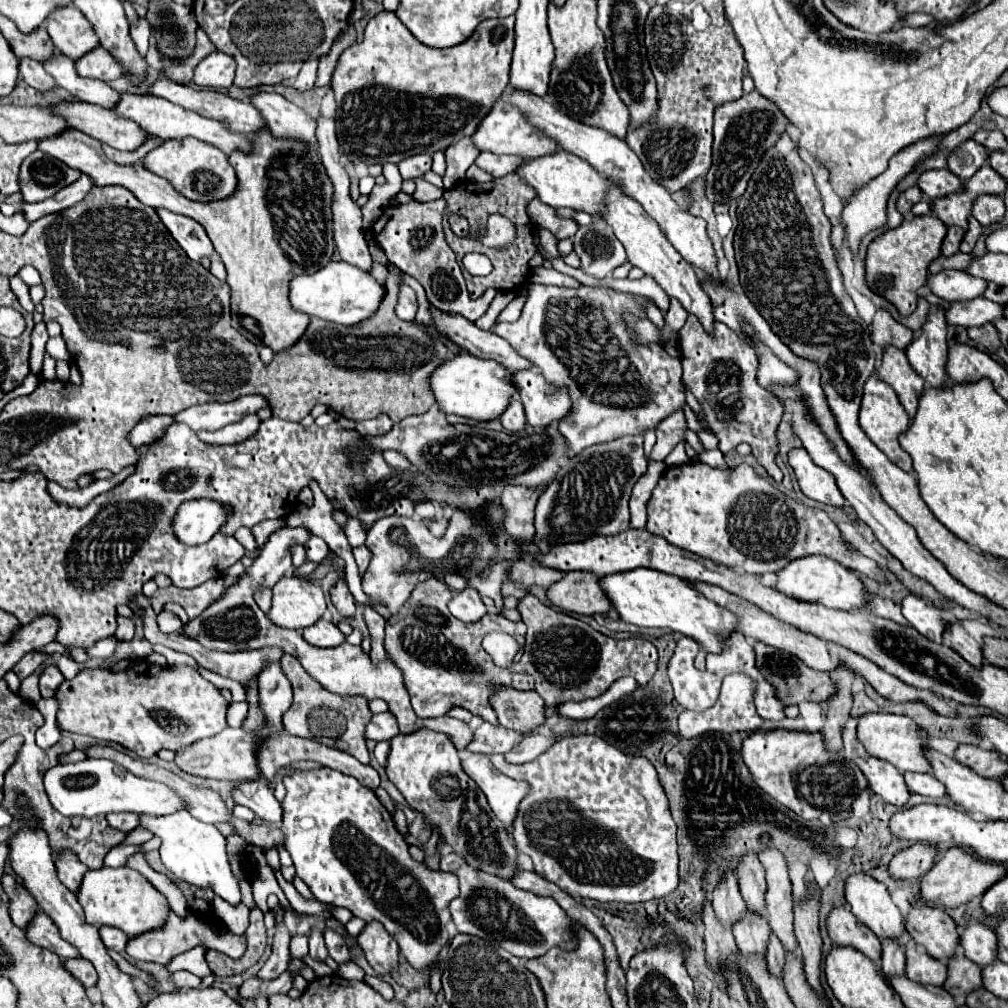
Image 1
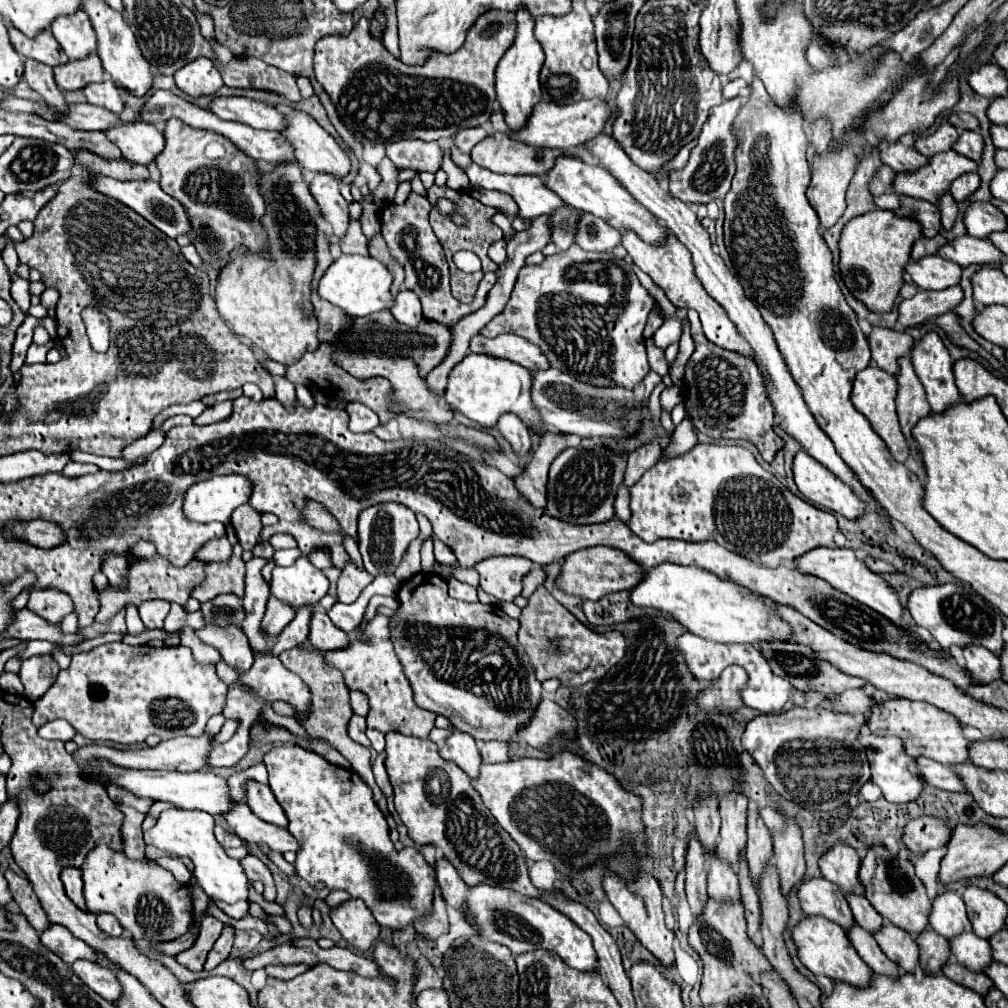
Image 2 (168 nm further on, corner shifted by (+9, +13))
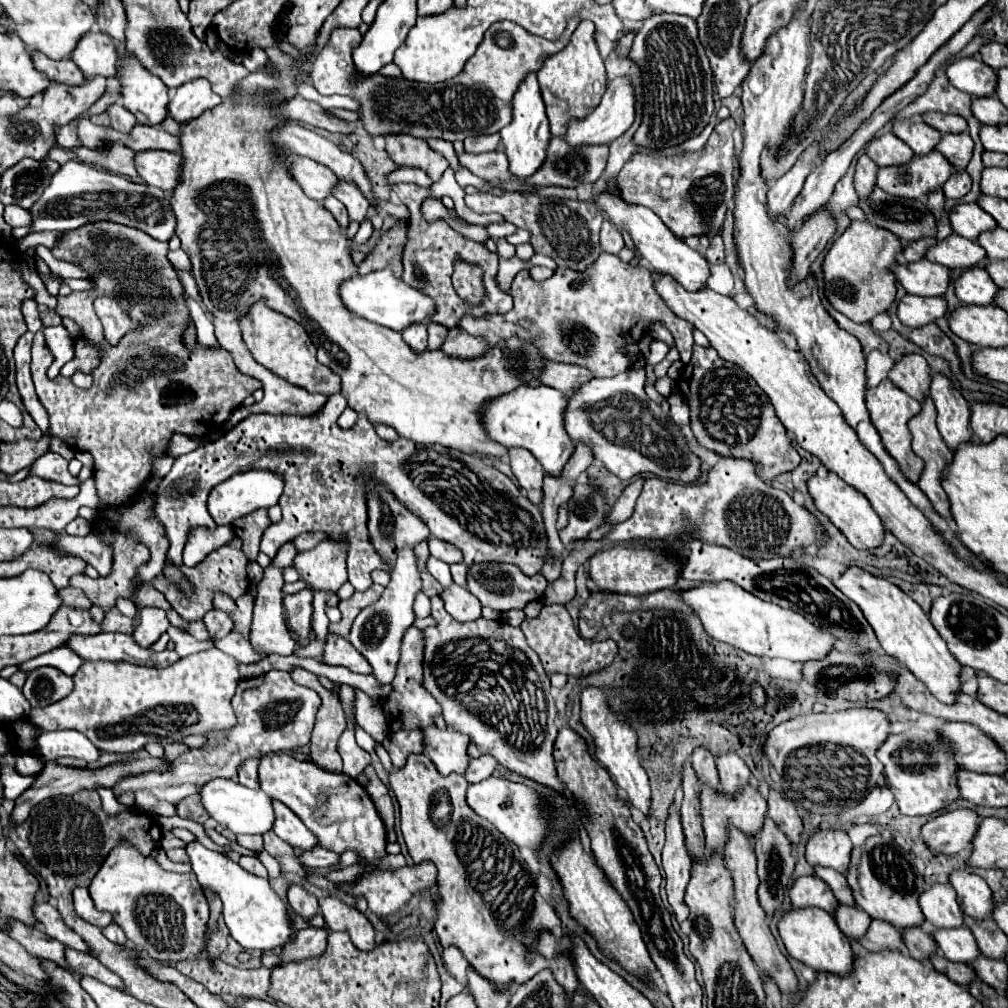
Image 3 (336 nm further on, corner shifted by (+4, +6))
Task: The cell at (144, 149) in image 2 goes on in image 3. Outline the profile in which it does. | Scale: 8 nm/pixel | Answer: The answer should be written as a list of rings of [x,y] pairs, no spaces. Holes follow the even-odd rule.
[[[138,152],[134,158],[136,170],[140,178],[156,188],[162,190],[174,190],[180,184],[180,172],[182,172],[182,156],[174,152]]]

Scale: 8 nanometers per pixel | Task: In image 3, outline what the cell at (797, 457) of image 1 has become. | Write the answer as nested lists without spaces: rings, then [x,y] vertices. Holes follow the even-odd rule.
[[[828,472],[828,478],[820,478],[814,476],[808,482],[808,490],[814,498],[816,508],[830,518],[830,522],[848,538],[848,542],[858,548],[858,550],[870,550],[870,548],[878,548],[884,542],[884,526],[880,516],[872,510],[870,502],[866,498],[862,498],[860,492],[856,492],[854,488],[850,488],[844,480],[840,480],[838,476],[834,476],[832,472]]]

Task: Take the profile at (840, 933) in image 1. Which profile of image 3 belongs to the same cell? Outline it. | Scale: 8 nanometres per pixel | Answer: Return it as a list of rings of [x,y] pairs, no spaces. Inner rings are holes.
[[[800,876],[794,880],[794,884],[788,890],[792,906],[796,908],[806,908],[806,906],[816,906],[826,912],[834,912],[838,906],[838,900],[830,892],[828,884],[822,882],[818,876]]]

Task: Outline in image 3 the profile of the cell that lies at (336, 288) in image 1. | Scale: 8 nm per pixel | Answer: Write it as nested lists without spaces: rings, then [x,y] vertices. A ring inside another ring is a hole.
[[[388,268],[370,272],[368,276],[354,276],[346,282],[342,282],[340,292],[342,292],[342,302],[354,314],[358,314],[360,318],[366,318],[370,322],[376,322],[380,326],[392,328],[396,332],[402,332],[410,324],[426,324],[436,312],[436,306],[430,296],[422,294],[416,288],[410,288],[400,278],[396,278],[392,274],[392,270],[388,270]]]

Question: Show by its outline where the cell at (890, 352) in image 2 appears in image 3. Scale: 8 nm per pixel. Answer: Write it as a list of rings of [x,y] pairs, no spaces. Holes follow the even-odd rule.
[[[908,354],[894,364],[888,378],[914,400],[924,402],[930,396],[930,368],[920,354]]]

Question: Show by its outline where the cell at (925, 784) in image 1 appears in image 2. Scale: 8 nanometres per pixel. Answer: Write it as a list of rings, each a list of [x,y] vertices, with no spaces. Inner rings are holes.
[[[917,757],[915,761],[917,761],[917,767],[921,769],[921,779],[927,785],[933,785],[943,791],[965,791],[965,787],[961,785],[961,779],[951,771],[951,767],[931,761],[927,757]]]

